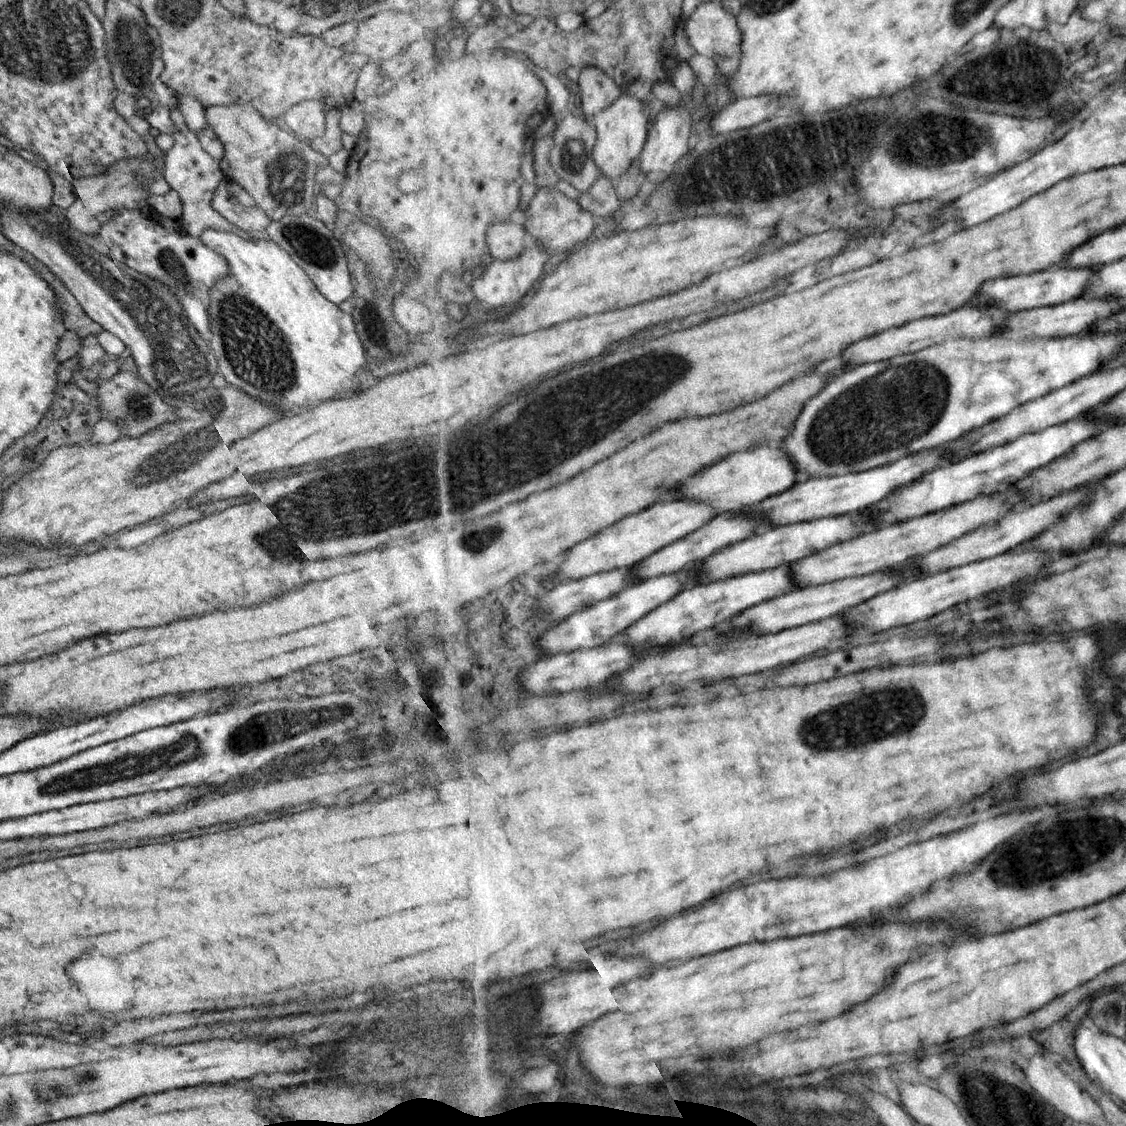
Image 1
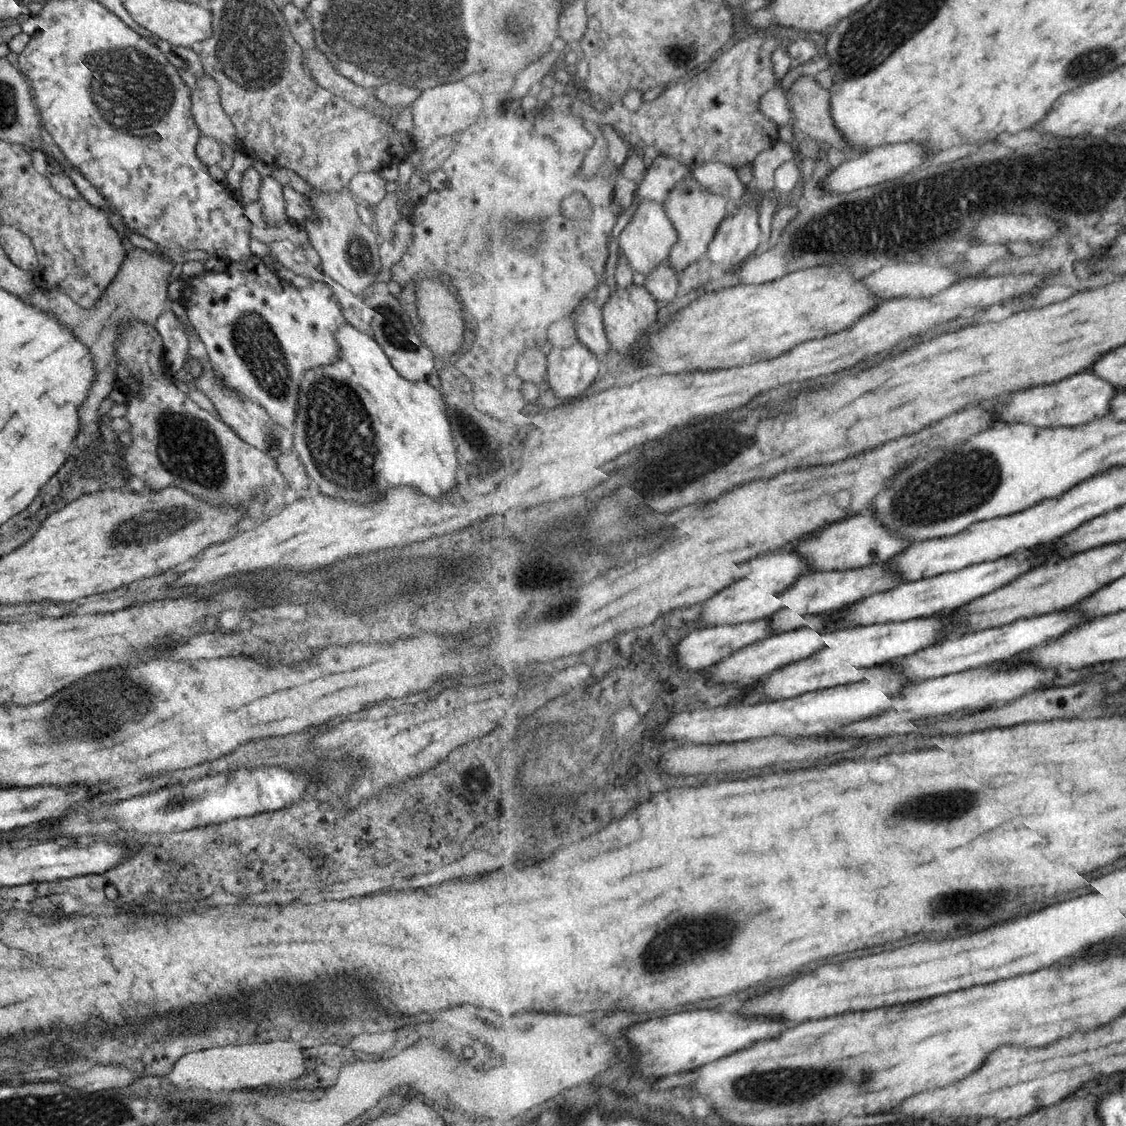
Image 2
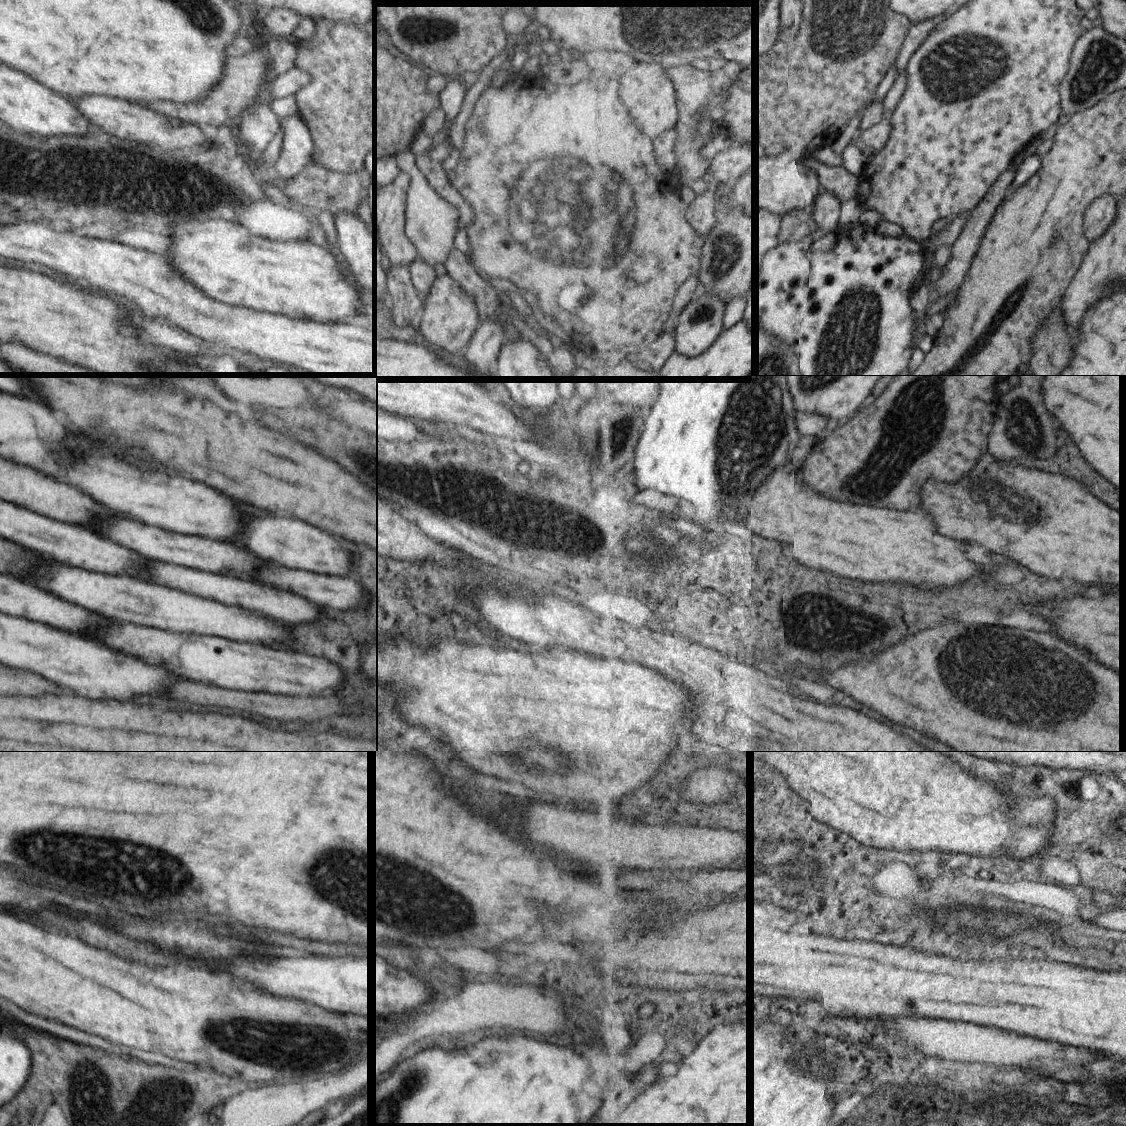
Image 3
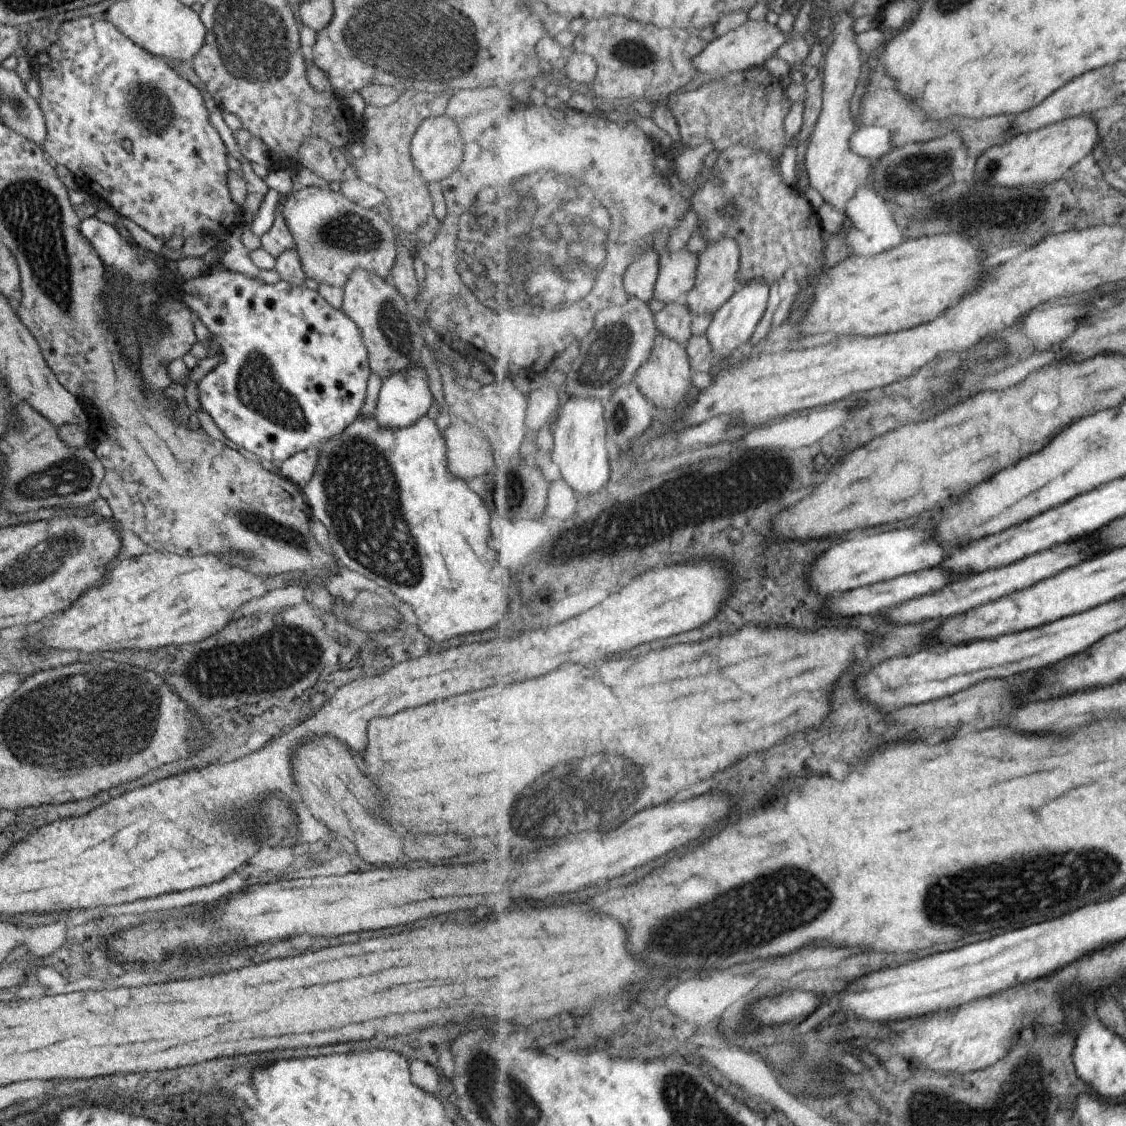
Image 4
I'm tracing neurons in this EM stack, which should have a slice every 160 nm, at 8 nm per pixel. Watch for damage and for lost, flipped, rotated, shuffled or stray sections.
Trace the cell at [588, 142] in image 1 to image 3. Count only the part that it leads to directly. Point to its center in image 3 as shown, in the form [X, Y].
[429, 224]

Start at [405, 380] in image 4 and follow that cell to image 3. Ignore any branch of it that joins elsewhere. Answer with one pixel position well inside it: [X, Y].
[700, 325]

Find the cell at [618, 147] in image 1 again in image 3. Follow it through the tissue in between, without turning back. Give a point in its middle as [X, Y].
[387, 204]

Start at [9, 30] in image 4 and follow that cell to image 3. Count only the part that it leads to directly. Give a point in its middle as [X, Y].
[1119, 18]

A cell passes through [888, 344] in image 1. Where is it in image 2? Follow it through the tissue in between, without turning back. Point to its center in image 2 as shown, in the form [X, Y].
[1084, 398]

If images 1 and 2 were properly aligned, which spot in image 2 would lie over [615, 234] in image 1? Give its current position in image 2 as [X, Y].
[679, 301]

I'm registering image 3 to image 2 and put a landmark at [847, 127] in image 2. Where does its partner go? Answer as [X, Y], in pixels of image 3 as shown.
[239, 99]

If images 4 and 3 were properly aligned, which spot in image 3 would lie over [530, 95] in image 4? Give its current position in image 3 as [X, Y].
[566, 64]

